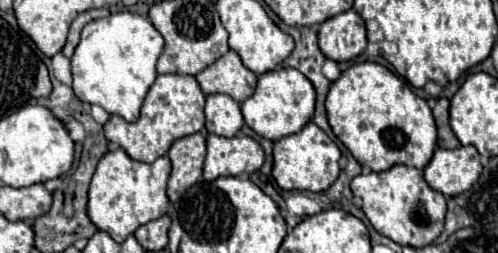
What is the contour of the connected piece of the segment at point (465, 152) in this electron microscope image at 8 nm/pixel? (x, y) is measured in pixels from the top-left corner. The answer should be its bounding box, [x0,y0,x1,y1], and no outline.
[424,147,482,197]

